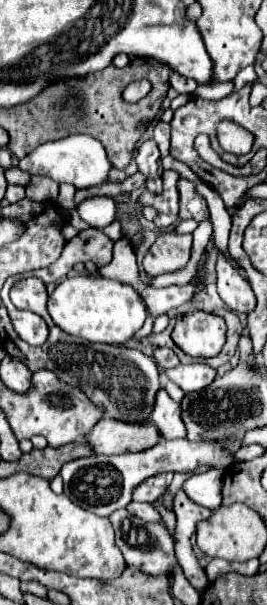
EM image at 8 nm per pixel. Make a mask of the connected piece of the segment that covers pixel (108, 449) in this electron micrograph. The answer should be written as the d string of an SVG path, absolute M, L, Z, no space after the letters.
M104 417L96 427L84 437L98 455L116 455L128 451L144 451L154 447L160 441L160 433L152 419L146 421L120 421Z

